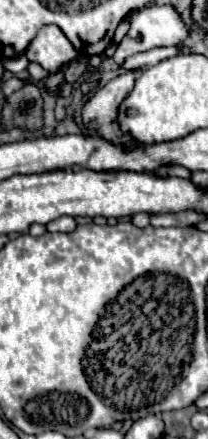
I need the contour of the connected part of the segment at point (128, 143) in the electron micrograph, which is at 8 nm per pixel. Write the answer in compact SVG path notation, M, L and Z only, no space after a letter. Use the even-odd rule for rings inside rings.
M127 71L111 79L105 87L95 91L93 97L89 97L81 105L83 125L101 139L109 141L111 145L123 145L127 151L139 147L141 143L135 141L129 133L121 131L121 125L117 121L117 107L133 91L133 85L135 71Z

